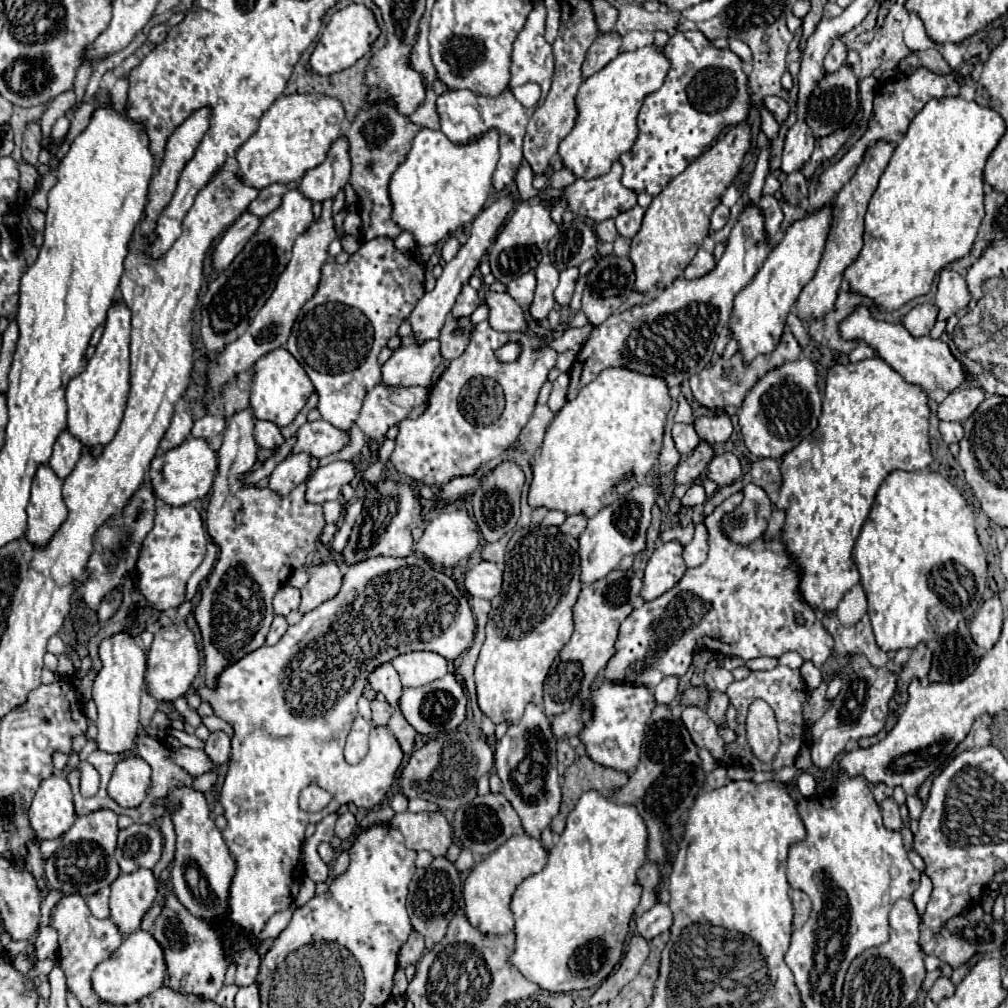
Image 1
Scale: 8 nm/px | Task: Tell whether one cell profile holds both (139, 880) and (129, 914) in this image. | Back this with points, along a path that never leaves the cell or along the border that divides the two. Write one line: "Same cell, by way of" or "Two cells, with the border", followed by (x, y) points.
Same cell, by way of (136, 902), (133, 912)

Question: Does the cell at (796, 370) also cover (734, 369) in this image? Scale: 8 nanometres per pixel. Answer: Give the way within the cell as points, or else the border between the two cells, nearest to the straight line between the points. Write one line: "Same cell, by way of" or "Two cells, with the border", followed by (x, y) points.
Two cells, with the border (739, 408), (746, 395), (750, 392), (750, 389), (762, 375), (788, 361), (795, 361), (802, 355)

